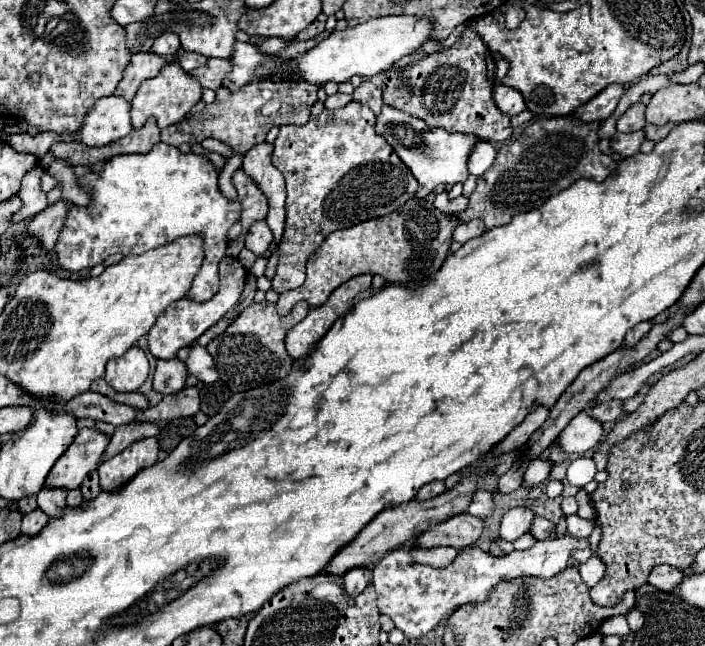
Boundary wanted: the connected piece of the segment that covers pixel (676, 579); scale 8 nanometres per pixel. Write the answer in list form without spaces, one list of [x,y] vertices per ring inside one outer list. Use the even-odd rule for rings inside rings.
[[[662,563],[662,565],[656,565],[652,569],[648,583],[660,591],[674,591],[674,587],[678,587],[682,583],[682,579],[684,579],[682,569]]]

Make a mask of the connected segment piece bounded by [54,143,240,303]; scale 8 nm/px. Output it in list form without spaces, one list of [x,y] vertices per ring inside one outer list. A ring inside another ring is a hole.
[[[156,143],[152,147],[152,151],[146,155],[114,155],[114,157],[110,157],[100,173],[88,173],[84,177],[78,177],[78,185],[84,187],[92,195],[92,199],[86,207],[70,205],[70,211],[66,213],[64,225],[62,225],[56,245],[54,245],[60,269],[78,273],[80,269],[94,267],[94,265],[102,263],[108,255],[114,255],[114,253],[140,255],[150,249],[168,245],[178,237],[200,235],[204,239],[204,261],[202,261],[200,273],[196,273],[196,277],[192,281],[190,291],[186,293],[186,299],[204,303],[218,293],[218,287],[220,287],[218,263],[226,255],[226,247],[228,247],[226,233],[238,221],[240,207],[238,207],[238,199],[228,201],[220,193],[218,173],[208,159],[194,155],[194,153],[184,155],[172,145]]]

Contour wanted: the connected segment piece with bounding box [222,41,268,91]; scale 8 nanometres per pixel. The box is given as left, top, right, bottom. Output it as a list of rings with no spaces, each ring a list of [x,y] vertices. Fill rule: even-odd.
[[[234,43],[234,55],[230,57],[232,71],[222,81],[222,87],[228,87],[230,91],[238,91],[242,85],[254,81],[254,71],[258,69],[258,63],[266,59],[268,55],[258,53],[258,49],[252,43]]]

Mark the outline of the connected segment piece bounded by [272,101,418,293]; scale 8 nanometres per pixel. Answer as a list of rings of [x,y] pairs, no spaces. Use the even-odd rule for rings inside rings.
[[[350,101],[340,109],[324,109],[306,125],[284,125],[274,143],[272,163],[286,179],[286,227],[278,243],[278,269],[272,279],[276,293],[304,283],[308,257],[334,231],[370,221],[400,209],[416,195],[416,179],[394,149],[374,133],[374,113]]]

